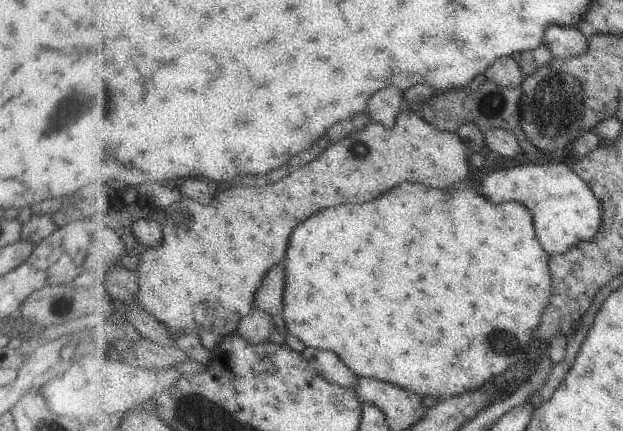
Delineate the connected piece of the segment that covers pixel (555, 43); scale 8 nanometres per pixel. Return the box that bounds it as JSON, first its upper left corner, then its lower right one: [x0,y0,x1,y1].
[543,25,588,58]

